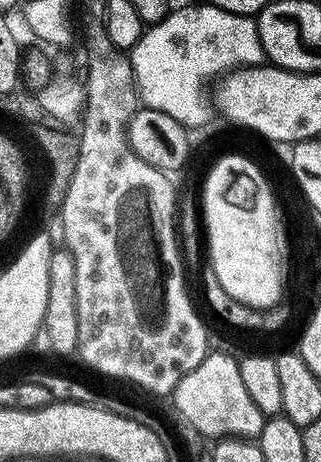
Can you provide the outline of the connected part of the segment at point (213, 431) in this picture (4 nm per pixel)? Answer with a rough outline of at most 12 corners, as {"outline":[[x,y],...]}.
{"outline":[[211,351],[174,387],[202,438],[256,438],[238,360]]}

